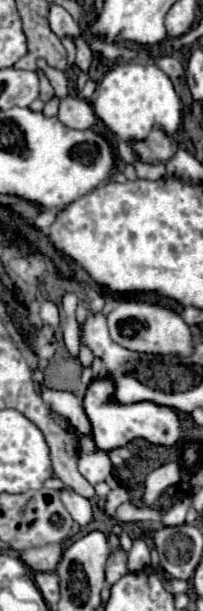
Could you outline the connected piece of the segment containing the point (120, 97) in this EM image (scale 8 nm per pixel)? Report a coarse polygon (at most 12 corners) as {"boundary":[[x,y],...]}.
{"boundary":[[117,65],[93,107],[123,141],[173,135],[181,101],[157,65]]}

